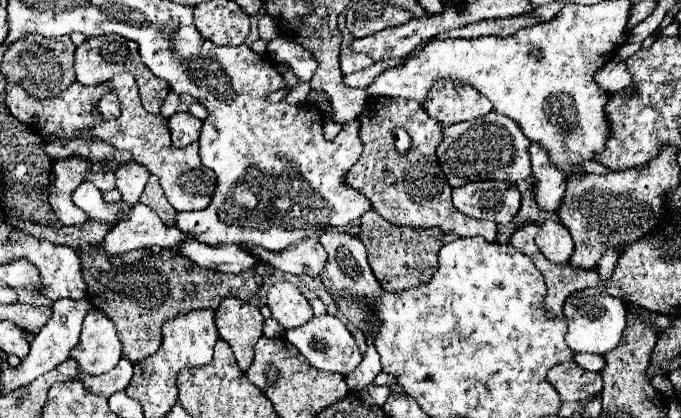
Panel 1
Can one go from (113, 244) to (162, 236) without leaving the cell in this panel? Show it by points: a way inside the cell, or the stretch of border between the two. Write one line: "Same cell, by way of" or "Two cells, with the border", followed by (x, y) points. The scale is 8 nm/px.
Same cell, by way of (138, 238)

